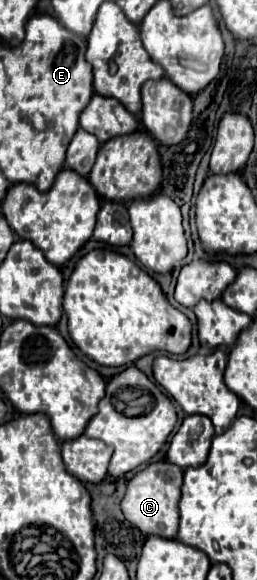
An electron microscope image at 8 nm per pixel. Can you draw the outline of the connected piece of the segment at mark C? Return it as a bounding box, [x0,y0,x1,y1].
[120,462,184,538]

